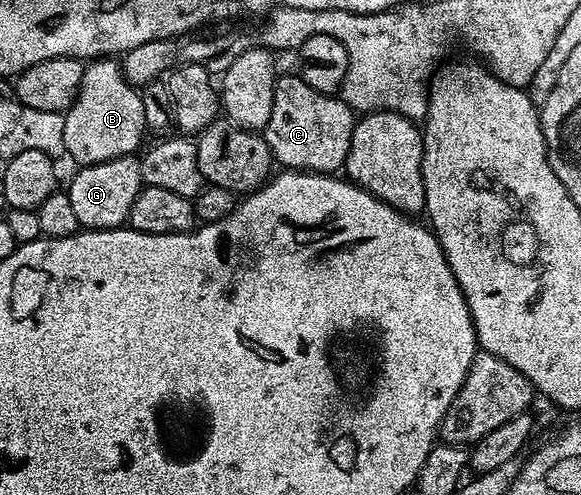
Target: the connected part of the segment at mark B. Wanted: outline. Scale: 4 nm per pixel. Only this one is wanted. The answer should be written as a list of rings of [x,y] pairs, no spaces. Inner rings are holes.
[[[109,57],[92,60],[84,68],[82,83],[74,99],[75,104],[65,111],[63,120],[65,121],[65,152],[76,159],[76,164],[104,163],[122,155],[135,155],[140,150],[139,142],[143,139],[143,133],[148,130],[145,107],[140,92],[133,84],[126,81],[122,66],[116,60]]]

